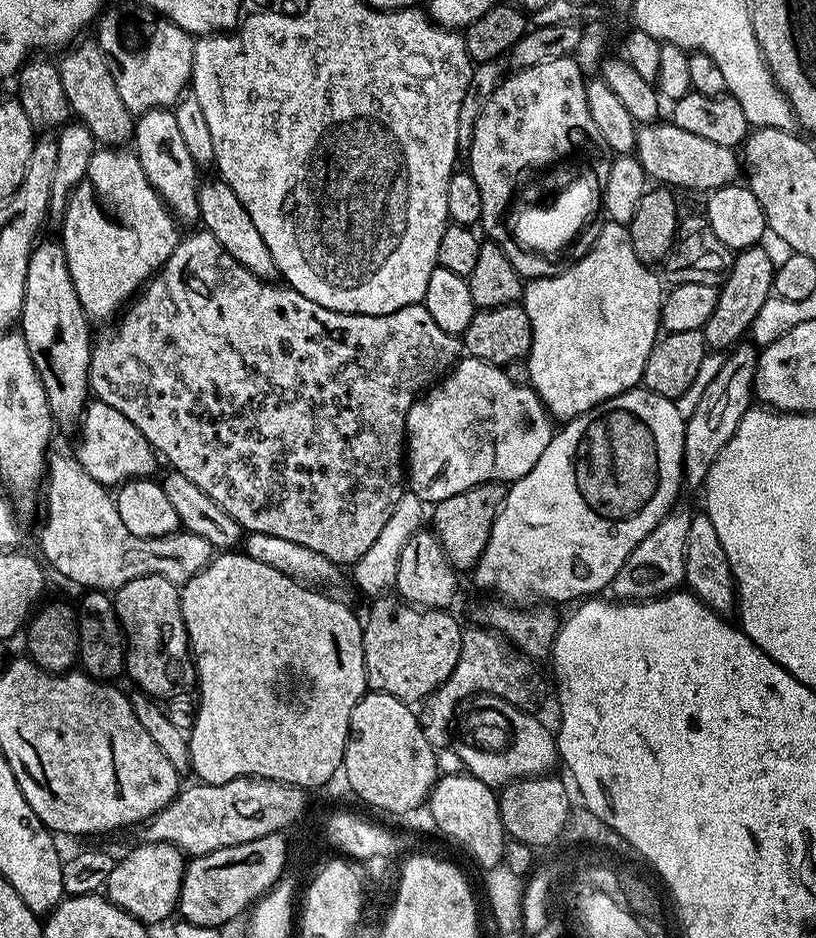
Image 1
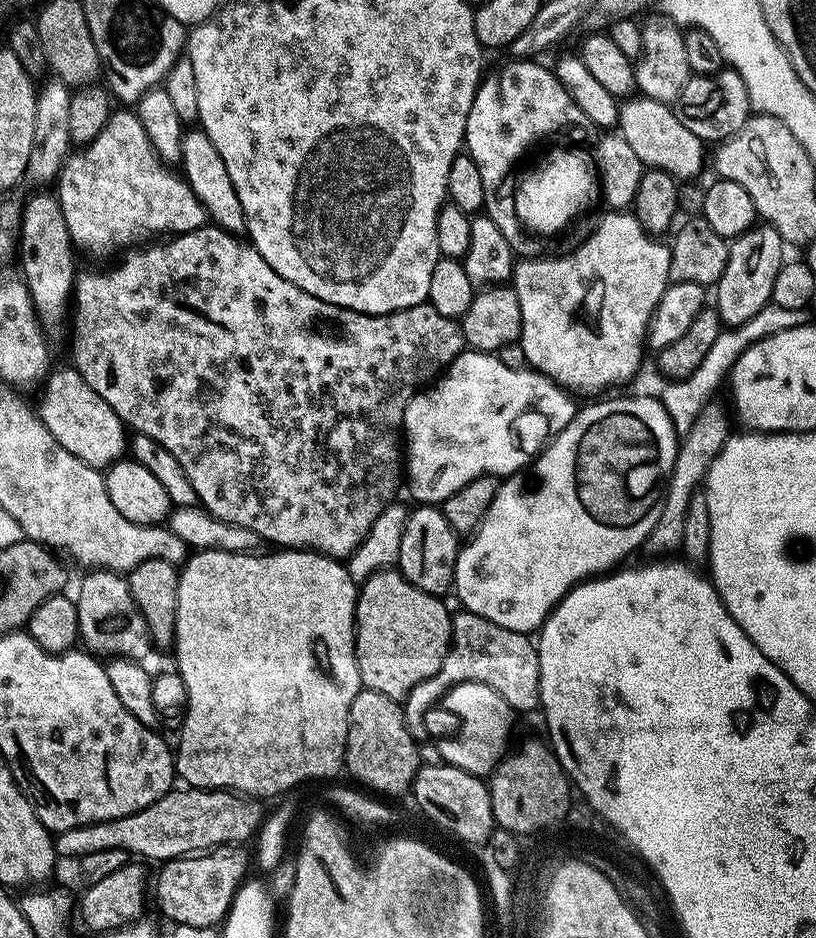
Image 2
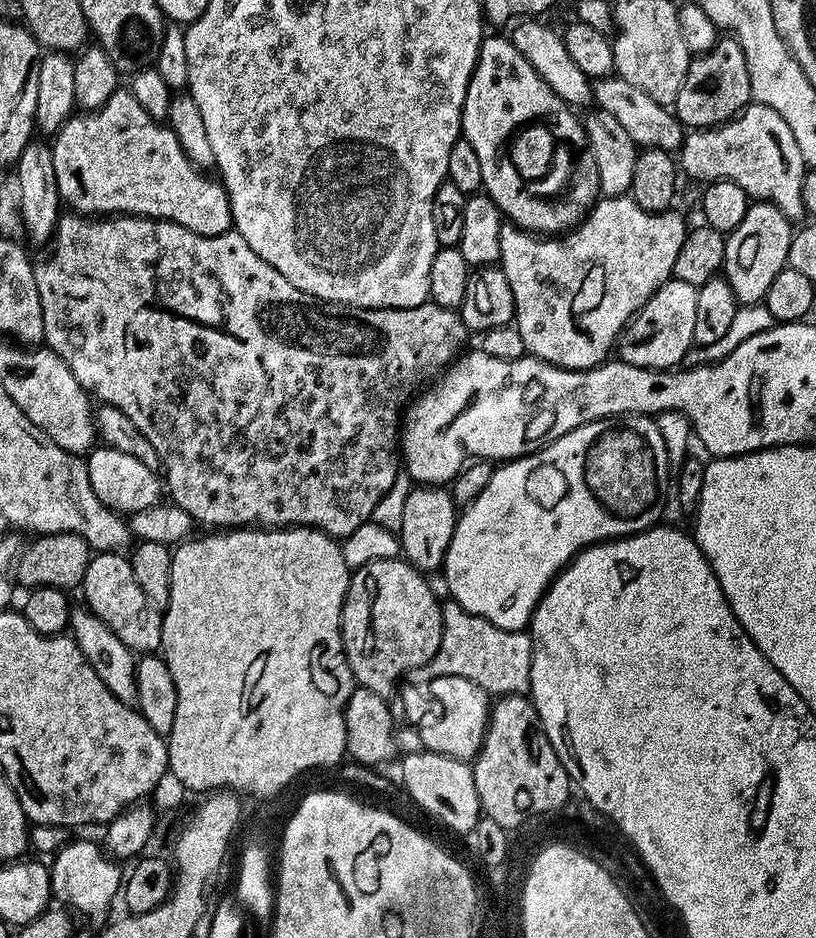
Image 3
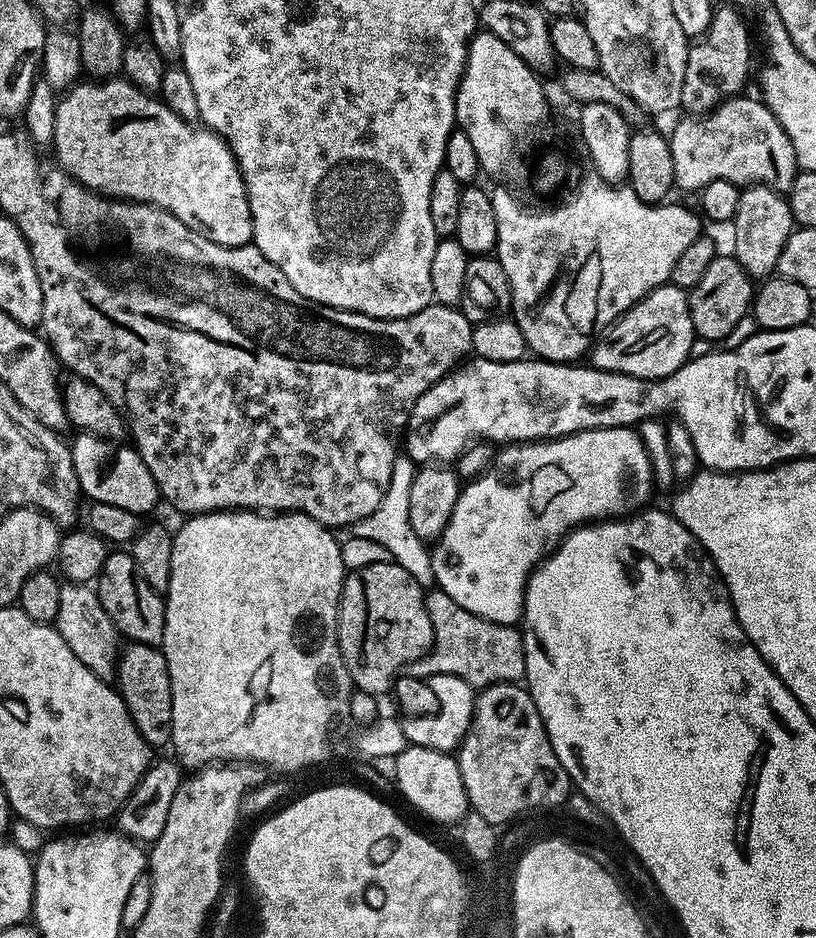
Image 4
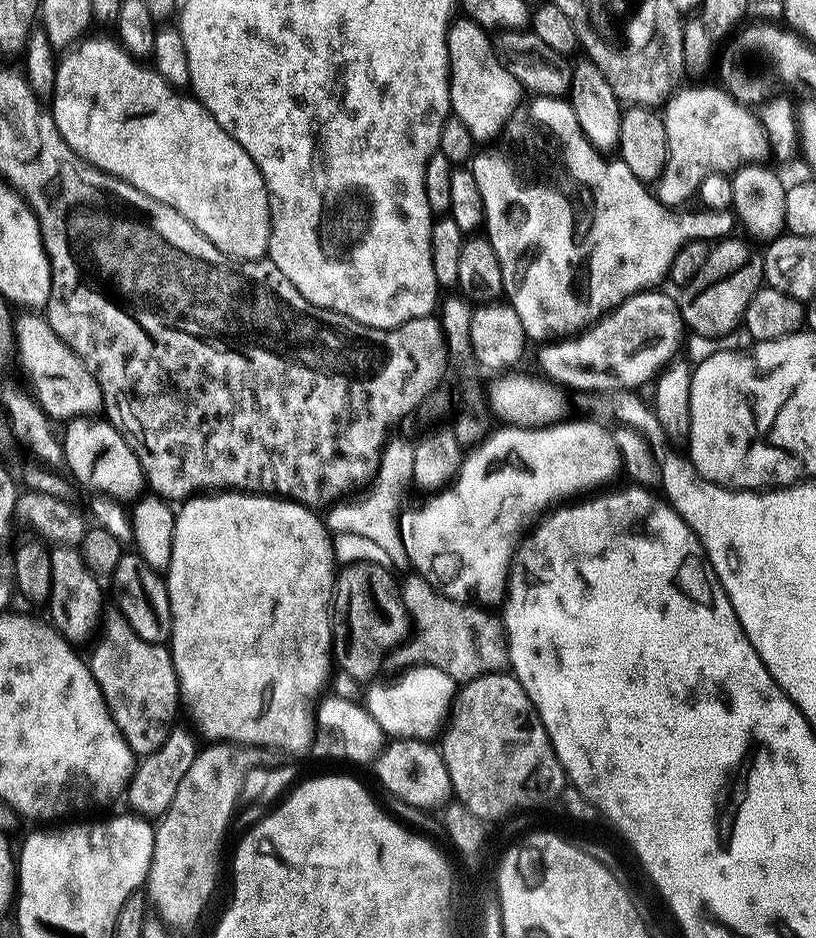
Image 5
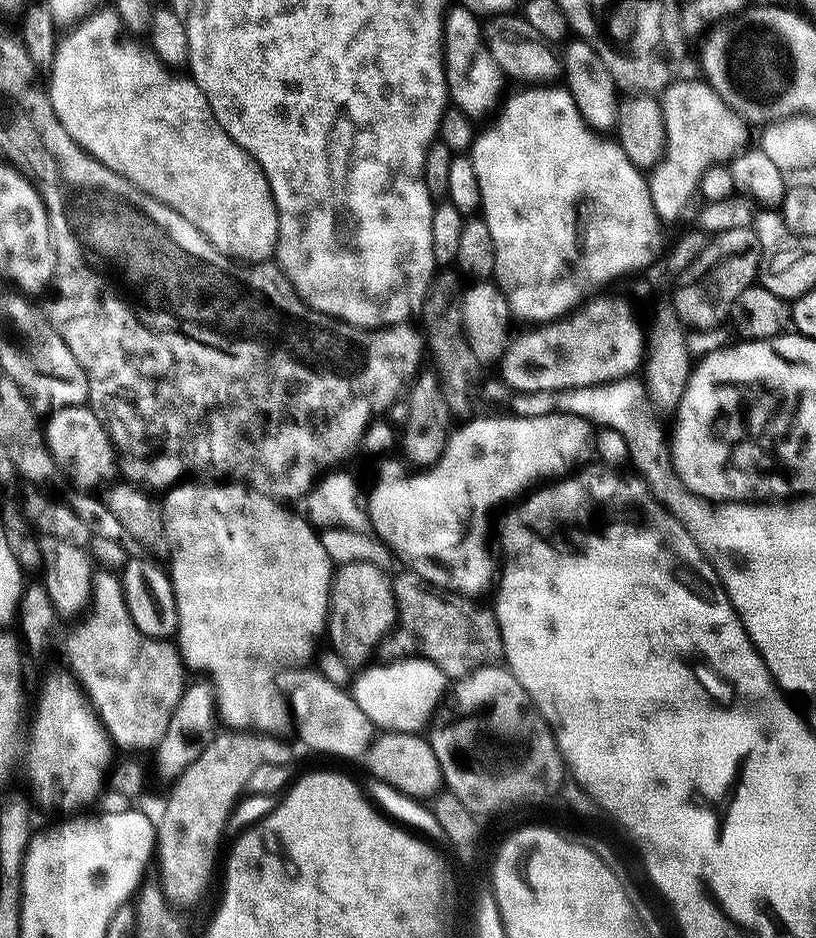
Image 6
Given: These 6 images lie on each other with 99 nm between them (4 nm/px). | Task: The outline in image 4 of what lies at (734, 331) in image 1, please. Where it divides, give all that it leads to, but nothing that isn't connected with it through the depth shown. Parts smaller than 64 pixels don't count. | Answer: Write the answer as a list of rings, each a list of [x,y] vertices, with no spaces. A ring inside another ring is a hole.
[[[757,184],[741,191],[734,227],[736,237],[732,244],[736,247],[734,255],[737,262],[747,270],[749,276],[764,278],[775,269],[782,246],[786,246],[786,238],[794,231],[794,221],[787,199],[775,188]]]

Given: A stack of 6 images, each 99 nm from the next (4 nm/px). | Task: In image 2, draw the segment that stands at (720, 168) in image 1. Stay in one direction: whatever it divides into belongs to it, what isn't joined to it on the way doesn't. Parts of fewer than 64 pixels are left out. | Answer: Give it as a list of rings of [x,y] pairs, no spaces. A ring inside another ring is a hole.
[[[633,94],[620,104],[618,131],[620,135],[626,138],[626,142],[634,150],[634,154],[638,154],[638,158],[644,163],[645,169],[657,168],[666,174],[675,176],[677,181],[688,182],[696,178],[696,175],[703,170],[704,164],[706,168],[706,156],[704,160],[705,141],[699,140],[694,134],[690,134],[690,130],[686,130],[686,126],[682,126],[682,122],[678,122],[675,111],[669,105],[651,100],[649,96]]]

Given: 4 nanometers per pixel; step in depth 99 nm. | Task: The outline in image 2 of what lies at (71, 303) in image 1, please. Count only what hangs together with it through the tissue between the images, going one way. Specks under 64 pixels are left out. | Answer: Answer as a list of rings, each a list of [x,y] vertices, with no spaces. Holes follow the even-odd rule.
[[[44,190],[34,195],[27,203],[21,207],[20,226],[18,229],[18,256],[20,252],[21,277],[30,290],[31,300],[35,306],[36,316],[39,318],[43,327],[58,325],[66,308],[71,305],[75,289],[76,269],[74,270],[74,245],[69,238],[69,228],[66,226],[65,216],[62,214],[60,201],[52,193],[46,194]]]

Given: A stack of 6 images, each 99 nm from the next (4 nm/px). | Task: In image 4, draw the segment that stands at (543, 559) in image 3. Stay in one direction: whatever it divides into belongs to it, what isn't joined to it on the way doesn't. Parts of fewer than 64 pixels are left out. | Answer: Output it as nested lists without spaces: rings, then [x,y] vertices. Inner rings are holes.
[[[631,427],[627,428],[591,428],[588,432],[576,432],[573,436],[561,436],[555,440],[543,442],[512,442],[495,453],[492,463],[485,472],[481,472],[474,480],[467,481],[460,489],[460,497],[452,511],[446,527],[431,549],[432,566],[434,570],[435,587],[441,592],[450,594],[458,606],[470,610],[470,614],[486,618],[495,624],[515,625],[524,615],[524,587],[528,584],[528,575],[533,568],[548,555],[549,551],[560,543],[574,528],[589,522],[603,522],[609,518],[623,518],[637,510],[643,509],[644,504],[654,495],[651,460],[640,439],[640,435]]]

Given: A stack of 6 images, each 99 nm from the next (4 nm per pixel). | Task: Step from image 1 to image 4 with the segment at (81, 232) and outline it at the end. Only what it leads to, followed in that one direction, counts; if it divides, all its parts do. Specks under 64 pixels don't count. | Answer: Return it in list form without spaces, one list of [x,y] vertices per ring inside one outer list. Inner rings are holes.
[[[104,78],[99,82],[88,82],[92,84],[84,84],[85,82],[77,82],[67,89],[59,97],[56,106],[56,134],[54,141],[54,149],[56,148],[56,156],[65,172],[77,180],[79,184],[83,184],[85,188],[92,189],[93,192],[107,194],[112,198],[121,198],[123,200],[131,200],[141,204],[152,204],[155,208],[164,208],[174,218],[178,218],[178,222],[182,222],[186,226],[190,226],[190,230],[202,232],[212,237],[214,242],[218,242],[227,248],[241,248],[243,244],[252,244],[252,215],[250,214],[250,202],[248,201],[248,191],[244,185],[244,179],[240,173],[238,162],[234,158],[234,154],[228,148],[228,143],[217,136],[210,128],[197,126],[195,123],[188,123],[179,117],[174,110],[167,107],[163,100],[155,95],[149,94],[142,88],[137,88],[123,78]]]

